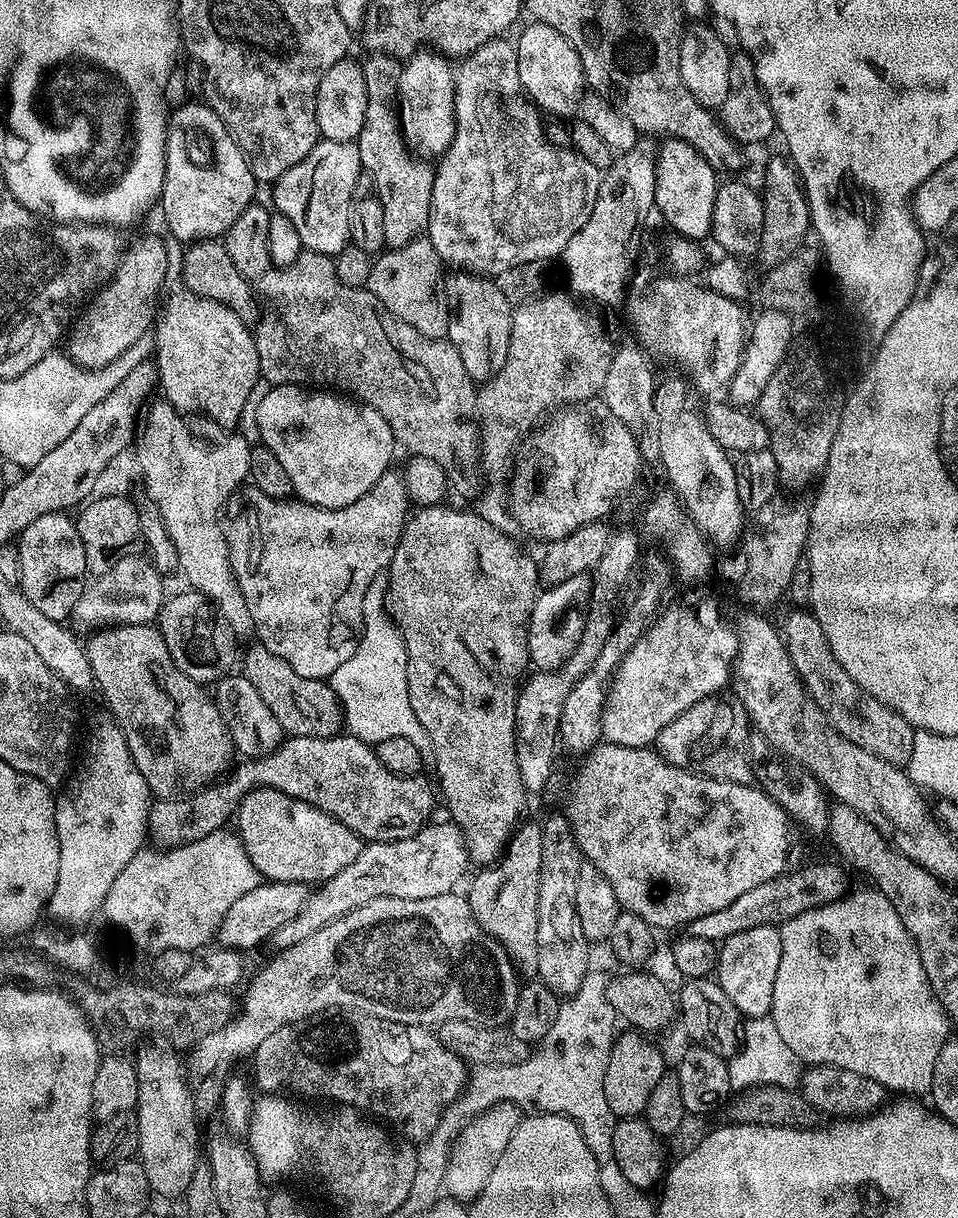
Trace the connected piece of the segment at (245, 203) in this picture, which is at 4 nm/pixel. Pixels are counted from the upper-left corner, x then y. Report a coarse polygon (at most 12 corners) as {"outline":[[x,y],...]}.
{"outline":[[207,103],[169,115],[158,201],[183,242],[223,237],[258,188]]}

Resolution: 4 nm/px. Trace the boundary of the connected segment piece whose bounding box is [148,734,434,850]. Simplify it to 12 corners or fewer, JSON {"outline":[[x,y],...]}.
{"outline":[[288,736],[187,798],[153,799],[151,843],[221,831],[273,788],[373,844],[433,819],[427,775],[358,736]]}

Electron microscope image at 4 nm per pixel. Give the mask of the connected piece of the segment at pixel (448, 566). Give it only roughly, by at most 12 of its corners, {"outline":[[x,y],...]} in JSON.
{"outline":[[420,508],[388,565],[451,823],[491,866],[521,823],[518,681],[537,561]]}

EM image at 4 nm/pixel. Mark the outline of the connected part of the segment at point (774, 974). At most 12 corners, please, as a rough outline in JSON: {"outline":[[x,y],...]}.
{"outline":[[774,924],[719,945],[714,979],[741,1017],[767,1016],[782,938]]}

